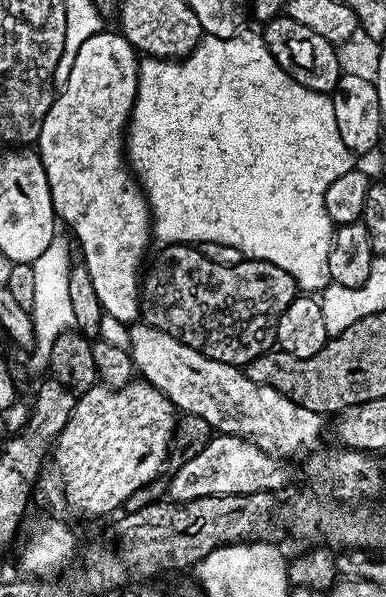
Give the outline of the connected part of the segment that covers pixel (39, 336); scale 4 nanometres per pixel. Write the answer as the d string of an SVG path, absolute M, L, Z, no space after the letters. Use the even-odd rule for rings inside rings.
M55 236L52 244L44 248L44 253L31 263L33 268L33 284L35 295L33 296L33 308L31 310L35 344L30 357L29 369L33 372L43 372L49 367L52 346L56 339L66 331L71 331L75 325L75 316L72 314L72 306L68 297L68 276L72 259L70 259L70 246L62 239Z

